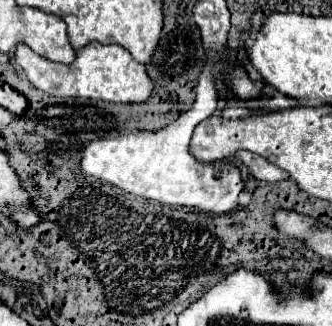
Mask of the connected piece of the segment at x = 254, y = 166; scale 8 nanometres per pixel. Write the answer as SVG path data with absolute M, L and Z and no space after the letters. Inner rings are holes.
M238 150L238 154L234 154L238 160L242 160L242 164L250 170L250 174L258 180L266 180L266 182L278 182L278 180L284 180L288 178L288 174L284 170L280 170L278 166L270 164L266 158L254 154L254 152L248 152L248 150Z

